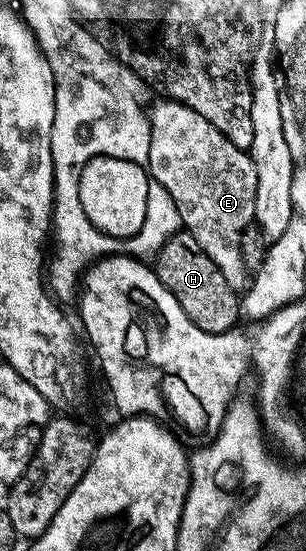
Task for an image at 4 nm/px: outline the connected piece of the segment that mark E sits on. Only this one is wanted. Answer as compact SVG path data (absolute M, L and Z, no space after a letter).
M166 97L156 98L156 103L149 107L149 122L151 125L151 140L149 141L149 171L154 182L161 184L169 197L175 203L175 208L179 214L179 222L197 241L197 245L201 245L201 249L209 257L209 261L213 261L213 265L217 265L217 269L221 269L221 273L225 277L225 281L229 281L229 285L235 292L239 293L248 286L249 272L245 261L241 255L241 237L245 233L245 229L252 226L255 218L255 202L257 201L257 165L250 157L250 154L244 148L233 145L233 141L229 141L229 137L225 137L225 133L221 133L213 125L209 125L209 121L205 121L205 117L201 117L201 113L197 113L193 109L189 109L184 103L179 103L175 99Z

